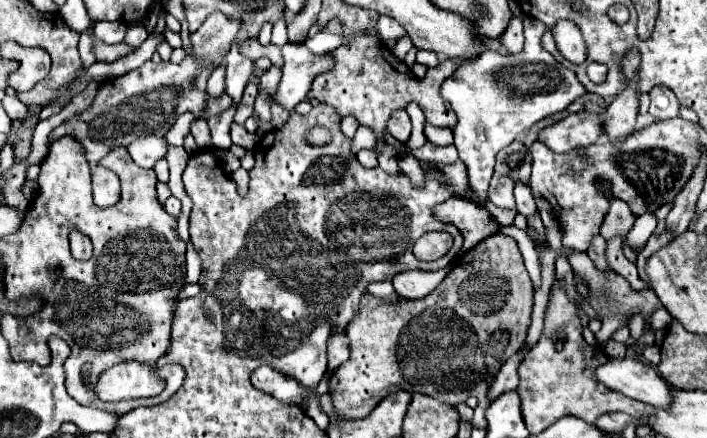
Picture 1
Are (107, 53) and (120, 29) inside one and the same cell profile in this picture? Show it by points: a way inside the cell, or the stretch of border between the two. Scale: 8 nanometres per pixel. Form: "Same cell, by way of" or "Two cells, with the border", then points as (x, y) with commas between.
Two cells, with the border (93, 33), (95, 36), (99, 37), (99, 40), (103, 40), (103, 42), (106, 42), (107, 44), (118, 44), (123, 42)

